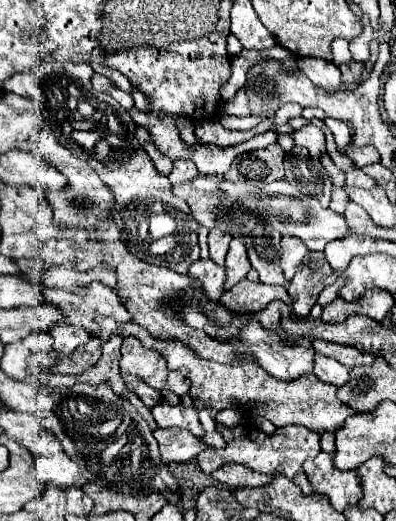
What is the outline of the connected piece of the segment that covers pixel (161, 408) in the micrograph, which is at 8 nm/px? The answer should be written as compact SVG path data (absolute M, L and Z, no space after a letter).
M155 405L153 409L153 417L157 421L159 427L167 429L167 427L179 427L179 429L187 429L191 431L195 437L203 437L203 427L199 423L197 411L193 407L185 407L181 405Z

